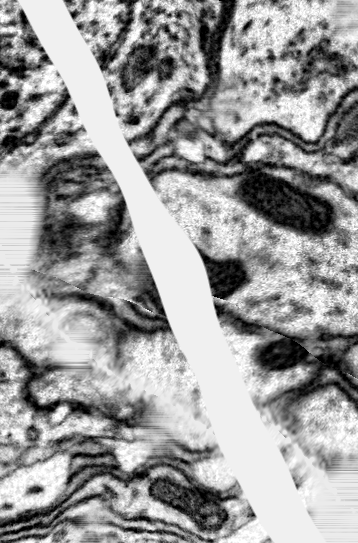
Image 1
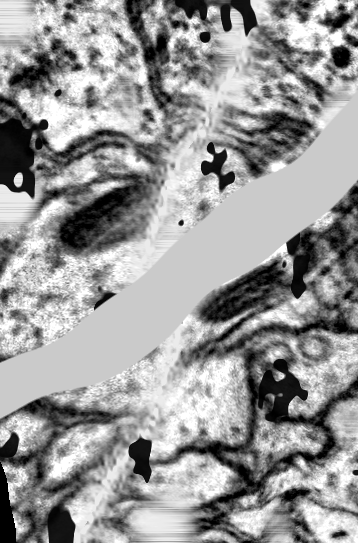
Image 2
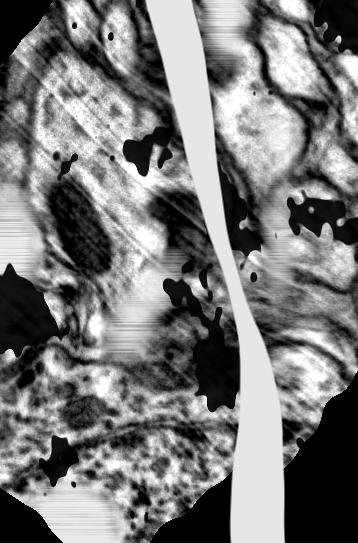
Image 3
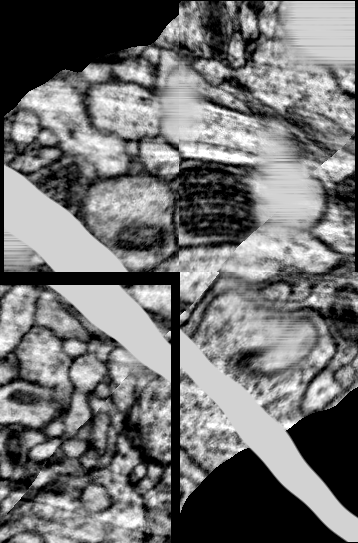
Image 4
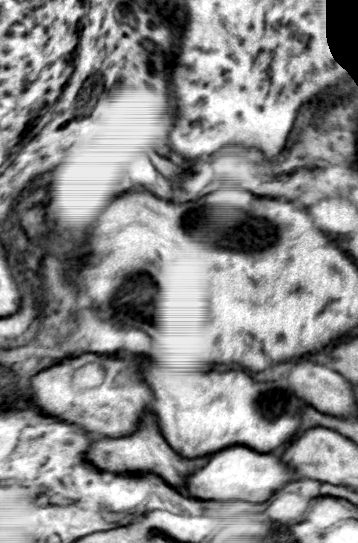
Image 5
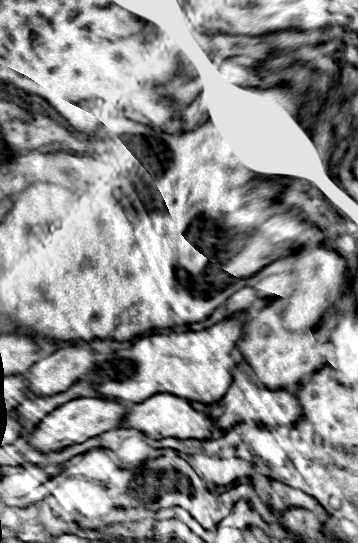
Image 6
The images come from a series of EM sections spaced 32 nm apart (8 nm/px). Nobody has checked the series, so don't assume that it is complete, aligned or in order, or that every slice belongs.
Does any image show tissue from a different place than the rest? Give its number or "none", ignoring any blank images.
4

